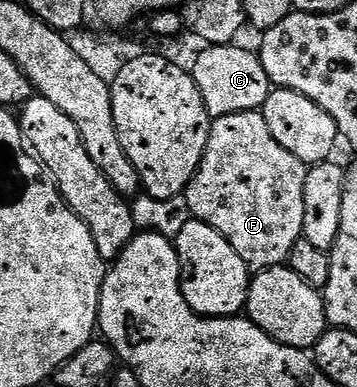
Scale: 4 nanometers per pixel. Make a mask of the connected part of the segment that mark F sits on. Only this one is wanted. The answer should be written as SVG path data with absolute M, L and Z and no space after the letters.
M261 112L215 117L208 147L185 197L191 214L220 231L251 270L270 269L273 265L286 265L292 247L303 237L307 168L292 151L284 151L272 139Z

